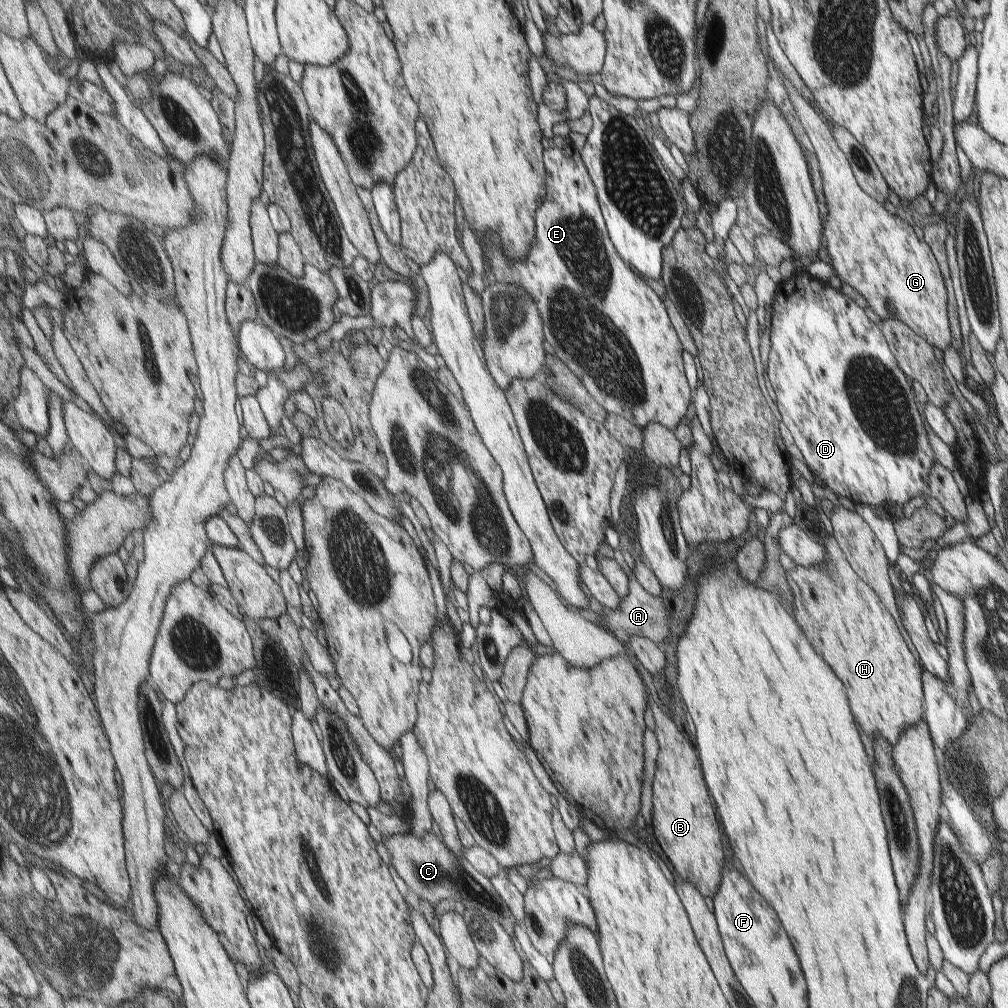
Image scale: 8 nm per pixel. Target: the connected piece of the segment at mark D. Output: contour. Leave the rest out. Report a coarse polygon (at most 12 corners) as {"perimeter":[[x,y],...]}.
{"perimeter":[[778,284],[766,375],[829,495],[902,506],[937,460],[881,325]]}

